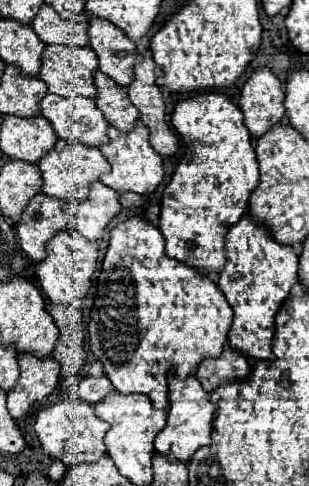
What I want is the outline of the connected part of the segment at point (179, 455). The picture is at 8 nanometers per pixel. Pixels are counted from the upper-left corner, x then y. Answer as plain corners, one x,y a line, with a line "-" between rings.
174,371
168,375
168,421
166,427
156,437
156,451
166,455
170,461
188,461
196,449
202,445
210,445
210,431
214,421
214,405
210,401
210,395
204,391
204,387
198,383
196,375
188,375
186,379
178,379

